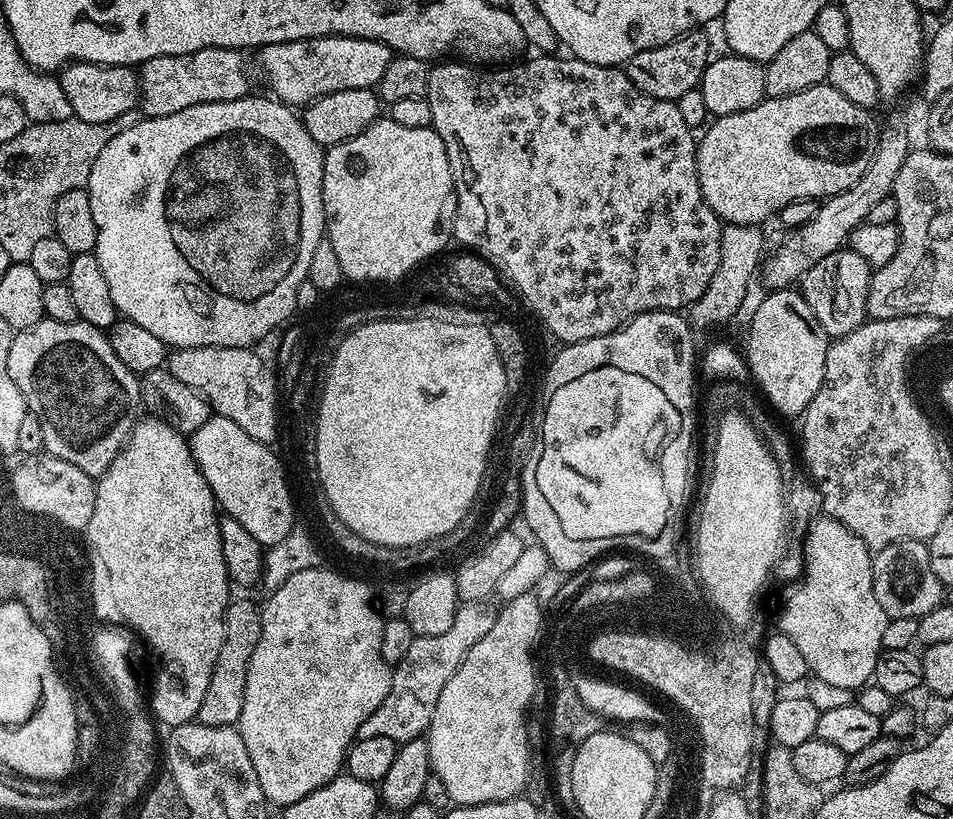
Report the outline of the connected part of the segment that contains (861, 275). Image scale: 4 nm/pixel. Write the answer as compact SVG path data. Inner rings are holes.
M843 246L827 254L820 261L810 264L798 284L798 291L806 298L814 318L822 322L830 338L845 336L850 330L864 323L868 316L868 291L874 269L857 252Z

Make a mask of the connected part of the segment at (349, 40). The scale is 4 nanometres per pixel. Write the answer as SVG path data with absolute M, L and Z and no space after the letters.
M319 36L265 44L259 49L260 72L273 88L275 99L289 106L307 106L338 90L375 89L394 53L382 42L357 36Z

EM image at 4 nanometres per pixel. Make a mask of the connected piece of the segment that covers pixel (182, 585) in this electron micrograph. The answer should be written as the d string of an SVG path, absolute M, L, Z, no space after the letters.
M148 414L143 418L137 419L136 425L132 427L132 433L128 435L128 442L124 445L119 456L114 458L114 462L110 462L110 466L105 470L104 475L96 480L96 486L100 492L100 497L96 498L95 518L93 519L93 544L96 544L96 548L100 548L100 556L104 556L104 560L108 560L108 572L112 572L112 588L116 588L116 600L120 600L120 608L124 608L124 612L128 612L128 628L133 633L138 634L139 639L144 639L150 647L156 651L158 659L164 663L164 668L160 668L156 672L156 689L153 690L152 696L150 692L150 712L161 720L162 723L168 724L167 726L175 726L177 724L190 724L193 723L199 717L200 707L202 706L202 698L206 698L206 690L210 686L210 674L214 670L214 662L218 662L218 650L222 650L222 642L224 641L224 611L228 609L230 603L230 595L228 596L228 588L230 589L230 581L228 578L228 571L226 570L226 558L222 558L222 534L220 533L220 517L221 513L218 511L218 505L214 494L210 490L210 486L206 482L206 478L202 478L200 473L200 467L196 465L196 459L192 456L191 443L186 439L185 433L179 432L176 429L176 425L169 422L167 419L159 420L159 415Z

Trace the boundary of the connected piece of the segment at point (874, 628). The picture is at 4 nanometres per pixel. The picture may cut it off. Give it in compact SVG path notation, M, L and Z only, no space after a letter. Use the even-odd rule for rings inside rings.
M821 515L812 521L812 524L808 528L808 533L802 541L804 547L804 572L798 583L793 587L797 588L789 594L788 601L785 602L784 609L780 612L779 631L784 632L786 638L792 639L798 645L799 652L806 657L806 666L808 667L809 673L815 679L821 680L822 682L830 682L830 686L859 690L865 687L875 677L876 663L882 651L882 630L886 630L890 619L882 610L882 606L878 606L878 598L874 594L874 574L872 573L873 553L864 545L862 538L858 538L849 528L842 526L842 522L838 522L826 515Z

